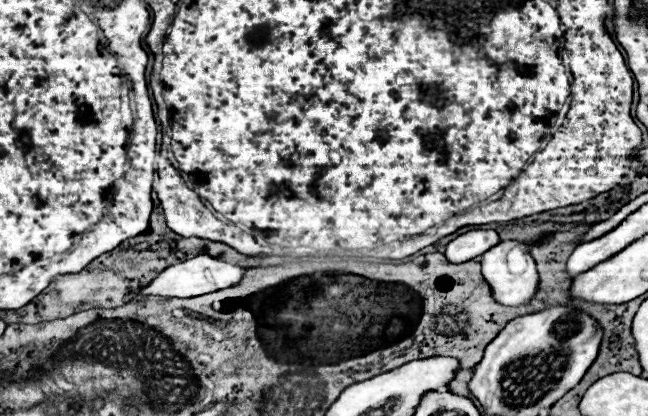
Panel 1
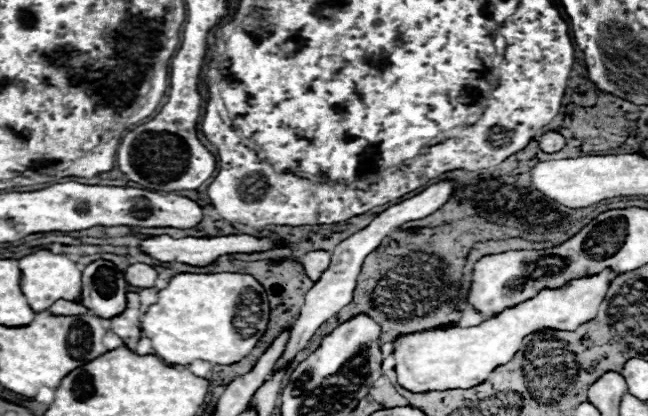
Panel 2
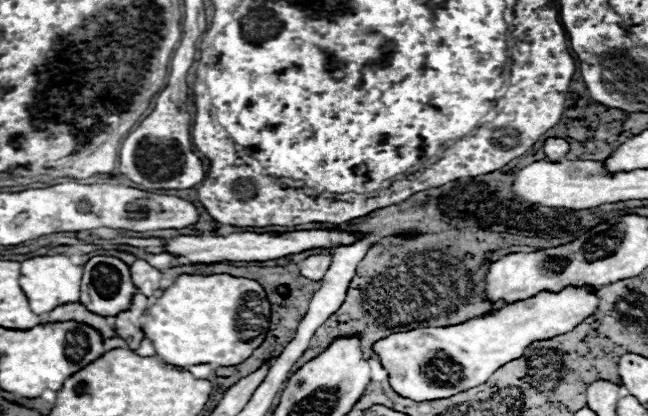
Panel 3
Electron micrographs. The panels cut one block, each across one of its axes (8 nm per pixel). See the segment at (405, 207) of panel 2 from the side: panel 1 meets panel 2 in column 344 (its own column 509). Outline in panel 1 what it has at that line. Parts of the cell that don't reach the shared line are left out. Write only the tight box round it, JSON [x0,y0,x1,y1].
[482,240,538,306]

